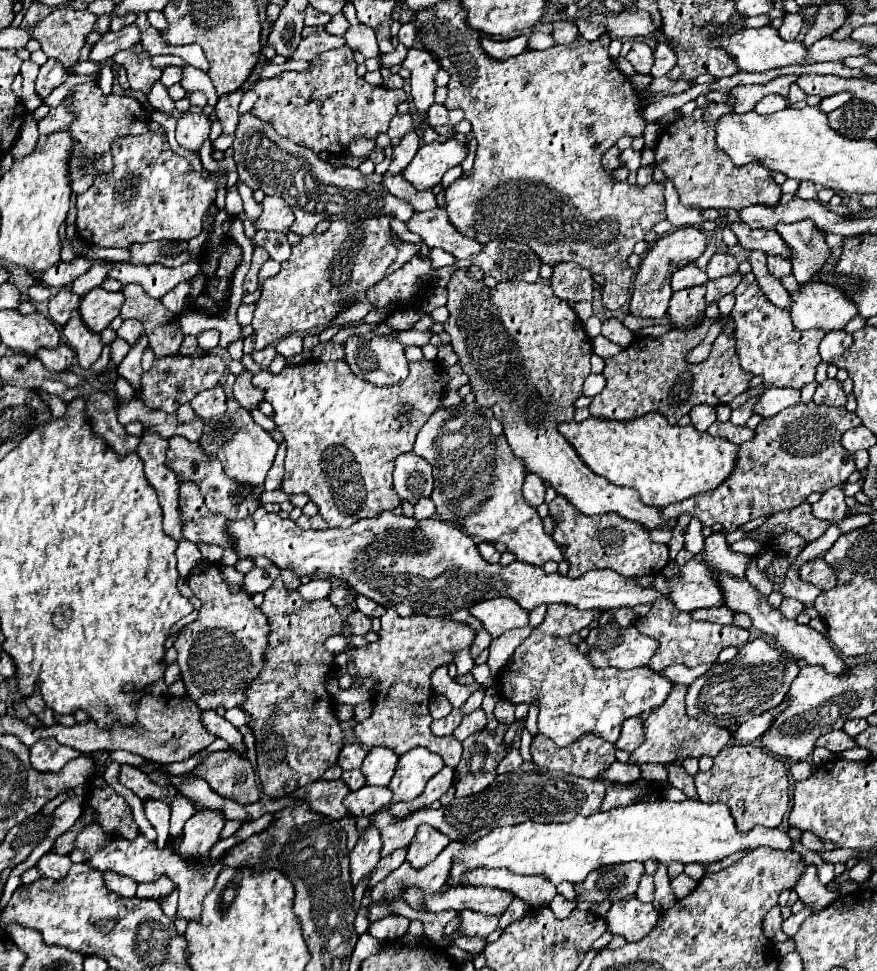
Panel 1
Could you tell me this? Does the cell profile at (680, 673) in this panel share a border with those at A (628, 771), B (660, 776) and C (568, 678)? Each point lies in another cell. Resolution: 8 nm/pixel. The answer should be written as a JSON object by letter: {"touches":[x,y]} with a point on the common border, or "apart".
{"A":"apart","B":"apart","C":{"touches":[666,678]}}

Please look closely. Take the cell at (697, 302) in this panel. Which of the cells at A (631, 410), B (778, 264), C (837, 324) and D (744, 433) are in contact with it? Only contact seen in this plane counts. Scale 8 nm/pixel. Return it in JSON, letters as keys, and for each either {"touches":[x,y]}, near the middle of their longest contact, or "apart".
{"A":{"touches":[687,327]},"B":"apart","C":"apart","D":"apart"}

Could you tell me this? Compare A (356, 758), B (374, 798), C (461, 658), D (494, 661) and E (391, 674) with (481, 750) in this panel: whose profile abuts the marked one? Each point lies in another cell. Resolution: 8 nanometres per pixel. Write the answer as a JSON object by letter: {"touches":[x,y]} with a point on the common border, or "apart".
{"A":"apart","B":"apart","C":"apart","D":"apart","E":{"touches":[457,763]}}

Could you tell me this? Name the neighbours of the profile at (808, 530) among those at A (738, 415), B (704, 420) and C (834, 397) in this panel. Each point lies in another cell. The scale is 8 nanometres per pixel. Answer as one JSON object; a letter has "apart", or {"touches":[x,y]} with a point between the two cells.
{"A":"apart","B":"apart","C":"apart"}

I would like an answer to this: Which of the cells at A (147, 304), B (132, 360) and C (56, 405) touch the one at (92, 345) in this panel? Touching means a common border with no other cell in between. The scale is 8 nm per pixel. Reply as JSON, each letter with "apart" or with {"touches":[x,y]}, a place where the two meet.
{"A":"apart","B":"apart","C":"apart"}

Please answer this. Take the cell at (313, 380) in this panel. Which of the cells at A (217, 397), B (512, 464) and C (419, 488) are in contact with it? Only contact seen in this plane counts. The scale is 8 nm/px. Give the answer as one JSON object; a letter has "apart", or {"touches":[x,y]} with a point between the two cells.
{"A":"apart","B":{"touches":[421,428]},"C":{"touches":[392,473]}}

